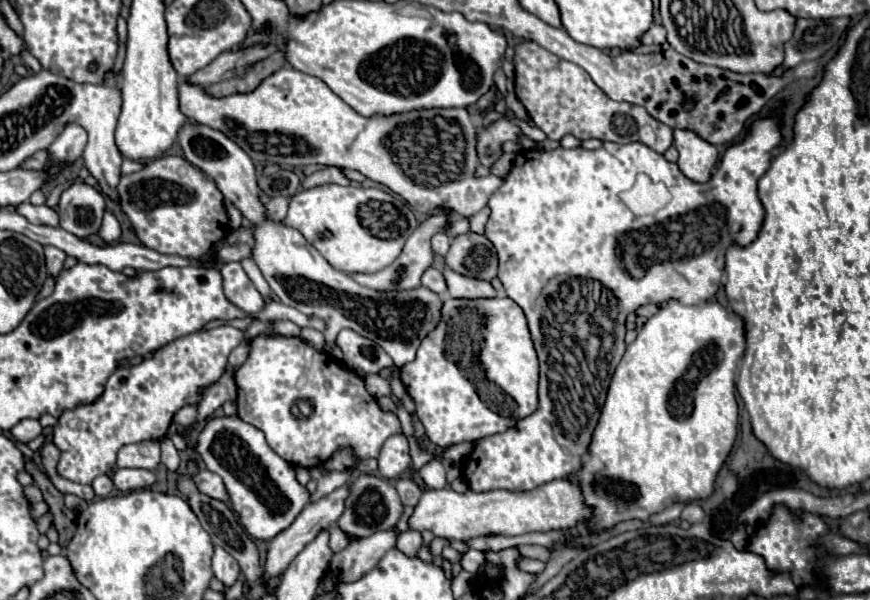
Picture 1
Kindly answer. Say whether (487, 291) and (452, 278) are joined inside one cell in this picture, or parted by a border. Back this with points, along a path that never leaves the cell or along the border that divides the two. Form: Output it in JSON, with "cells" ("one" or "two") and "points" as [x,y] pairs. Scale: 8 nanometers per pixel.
{"cells":"one","points":[[470,286]]}

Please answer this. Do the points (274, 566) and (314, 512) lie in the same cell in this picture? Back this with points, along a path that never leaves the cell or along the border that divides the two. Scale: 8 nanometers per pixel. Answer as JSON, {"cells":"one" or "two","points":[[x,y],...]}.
{"cells":"one","points":[[275,554]]}

